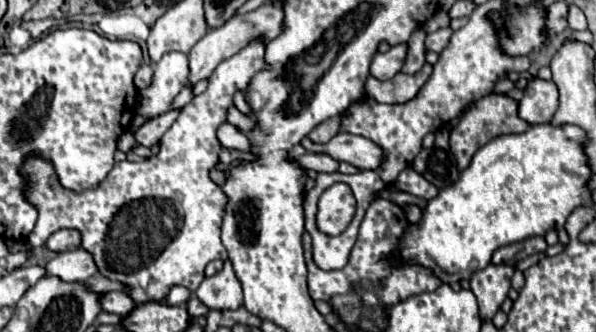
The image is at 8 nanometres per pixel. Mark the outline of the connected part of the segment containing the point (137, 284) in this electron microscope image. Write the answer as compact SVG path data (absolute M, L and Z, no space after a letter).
M265 38L251 40L243 50L239 50L229 60L223 60L215 72L209 76L207 90L191 100L187 104L173 126L167 130L159 143L159 153L155 158L145 158L140 162L123 160L113 166L113 170L107 174L103 184L95 190L87 190L81 194L67 192L51 166L49 160L45 160L39 154L29 154L21 164L21 176L25 178L23 196L27 202L31 202L37 212L39 220L35 224L35 230L27 238L35 248L43 246L47 238L61 230L61 228L77 228L83 236L81 248L91 252L95 256L95 264L99 272L111 280L119 280L127 284L127 294L135 296L135 302L161 302L165 300L169 288L173 284L185 286L187 290L195 292L199 284L203 282L205 266L211 260L225 260L227 250L221 242L221 222L225 214L225 206L229 202L227 194L211 180L211 170L219 164L219 140L217 140L217 128L227 122L227 110L233 106L233 96L237 90L247 90L253 76L261 70L269 70L269 64L265 62Z

